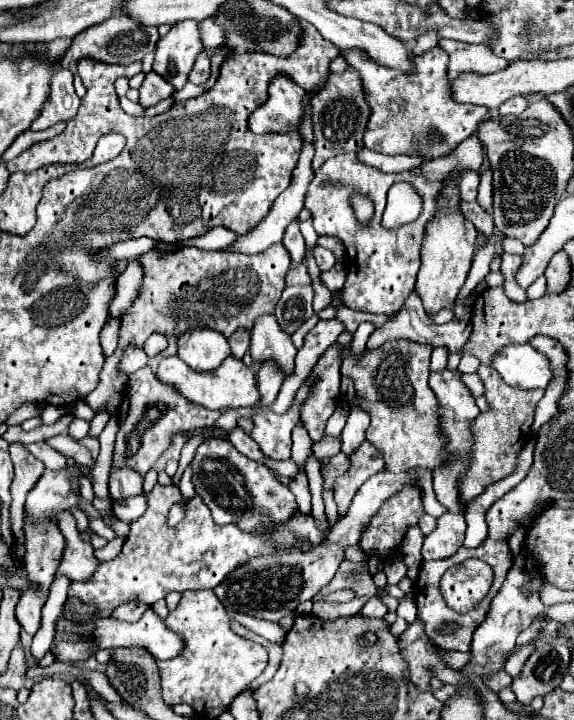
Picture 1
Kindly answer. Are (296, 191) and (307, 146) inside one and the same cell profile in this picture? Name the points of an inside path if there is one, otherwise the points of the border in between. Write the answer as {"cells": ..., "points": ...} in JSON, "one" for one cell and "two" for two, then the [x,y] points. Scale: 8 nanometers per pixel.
{"cells":"one","points":[[303,169]]}

